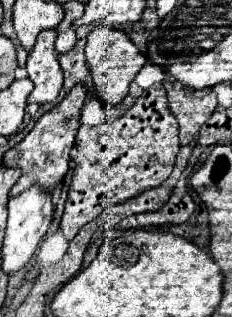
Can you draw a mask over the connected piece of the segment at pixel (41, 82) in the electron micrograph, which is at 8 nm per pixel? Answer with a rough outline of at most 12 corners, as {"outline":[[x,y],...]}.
{"outline":[[54,30],[38,34],[26,70],[28,104],[54,102],[62,70]]}

